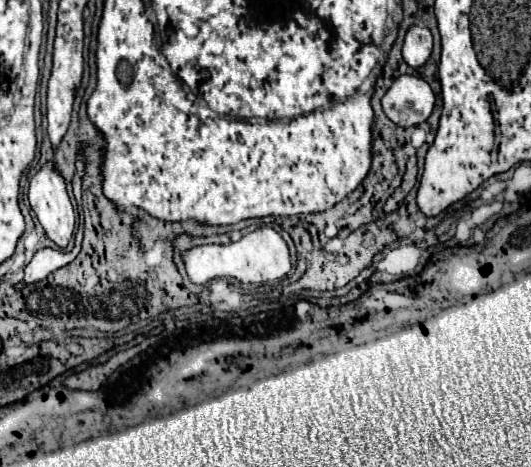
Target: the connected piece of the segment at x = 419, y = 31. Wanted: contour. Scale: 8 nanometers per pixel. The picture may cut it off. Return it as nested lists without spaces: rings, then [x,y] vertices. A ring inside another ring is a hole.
[[[411,25],[405,33],[403,41],[403,59],[411,67],[421,67],[433,49],[433,37],[431,31],[423,25]]]

